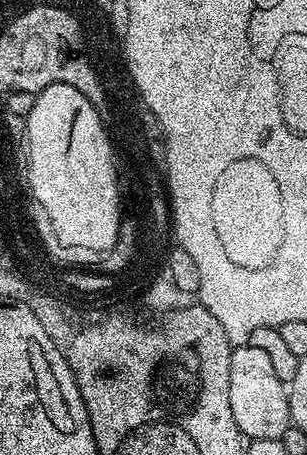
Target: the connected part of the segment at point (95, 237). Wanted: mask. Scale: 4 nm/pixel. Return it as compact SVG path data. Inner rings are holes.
M52 84L48 88L44 88L37 95L35 104L30 114L26 116L26 153L29 155L30 165L30 191L32 198L42 205L41 213L51 217L53 222L58 225L58 232L61 237L66 238L68 243L77 244L78 246L94 246L104 248L107 252L113 251L114 241L120 238L119 217L120 217L120 187L119 167L114 167L114 150L112 147L112 138L108 133L107 126L102 122L101 116L92 103L84 97L80 92L76 92L76 88L72 88L68 84Z

